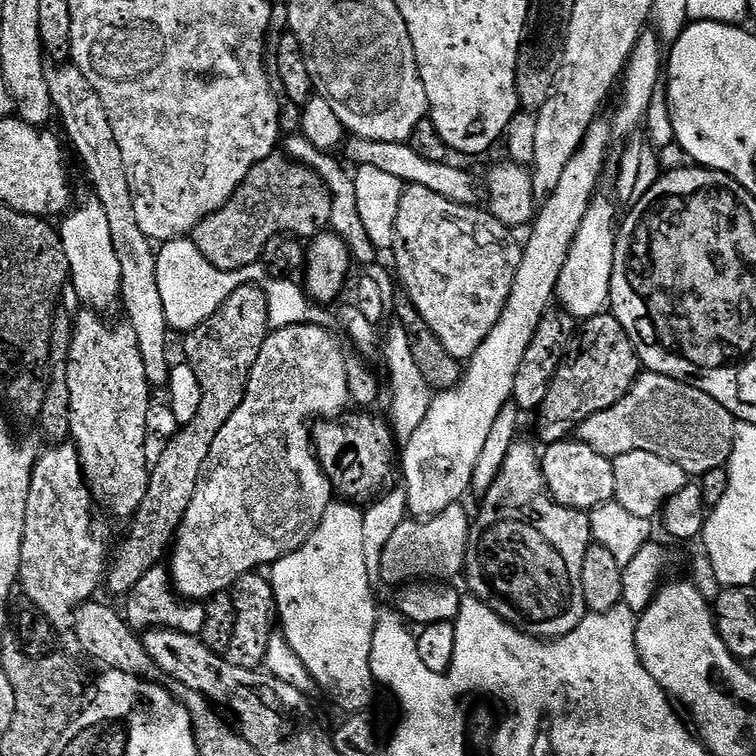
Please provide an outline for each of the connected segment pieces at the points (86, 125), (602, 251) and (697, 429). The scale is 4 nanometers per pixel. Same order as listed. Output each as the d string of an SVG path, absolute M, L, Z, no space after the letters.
M60 62L52 67L46 71L52 107L58 120L64 123L64 128L68 131L85 170L88 171L88 180L96 191L93 192L95 199L100 200L102 210L106 210L106 222L110 222L110 238L114 238L114 254L118 254L118 262L122 266L122 308L128 311L127 319L138 338L138 350L142 350L142 362L146 366L148 383L152 386L167 385L170 371L170 327L156 277L157 253L154 251L153 241L149 240L146 234L142 234L138 218L134 218L130 182L126 178L122 150L118 150L118 142L114 139L114 126L110 126L106 106L102 106L102 98L98 98L94 86L86 82L86 74L82 74L82 70L78 70L71 62Z
M603 198L593 200L586 218L582 218L582 226L574 238L566 266L562 266L556 287L555 299L569 312L569 317L577 316L580 322L587 322L605 311L610 294L617 235L618 216L616 220L615 206Z
M645 371L636 377L636 384L610 410L602 410L602 414L594 414L594 418L586 418L578 429L578 438L590 450L598 450L598 454L615 458L622 454L630 454L630 450L646 450L650 454L658 454L658 458L666 458L693 477L703 477L704 473L727 465L738 421L735 416L722 406L722 402L714 402L710 394L702 394L694 386L686 382L678 382L674 378L666 378L657 372Z

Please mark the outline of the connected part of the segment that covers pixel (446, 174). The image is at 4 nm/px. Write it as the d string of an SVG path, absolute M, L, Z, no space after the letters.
M352 136L347 139L344 146L345 150L347 158L354 162L353 165L357 167L362 165L375 166L378 170L385 171L386 174L393 175L394 178L403 181L405 185L420 185L424 189L440 194L448 201L453 201L456 204L475 207L483 201L483 187L481 183L479 186L477 180L470 173L452 166L452 163L447 161L442 163L429 162L414 151L409 143L374 142L372 139Z

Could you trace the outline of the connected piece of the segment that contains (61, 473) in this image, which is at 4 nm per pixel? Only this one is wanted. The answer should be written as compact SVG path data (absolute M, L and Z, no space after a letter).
M60 442L57 448L48 448L41 456L35 457L32 465L32 481L30 482L30 498L26 506L26 530L22 538L22 558L20 559L20 579L18 581L19 591L24 591L24 596L31 607L37 608L42 614L46 614L46 618L50 618L50 622L58 630L75 629L76 612L83 604L89 603L93 599L92 596L96 592L96 587L101 587L102 581L106 576L106 556L104 560L104 540L100 537L100 532L96 529L96 520L92 517L92 508L94 509L94 501L92 491L88 488L88 482L84 478L84 472L80 469L80 454L76 450L75 444L71 442Z

